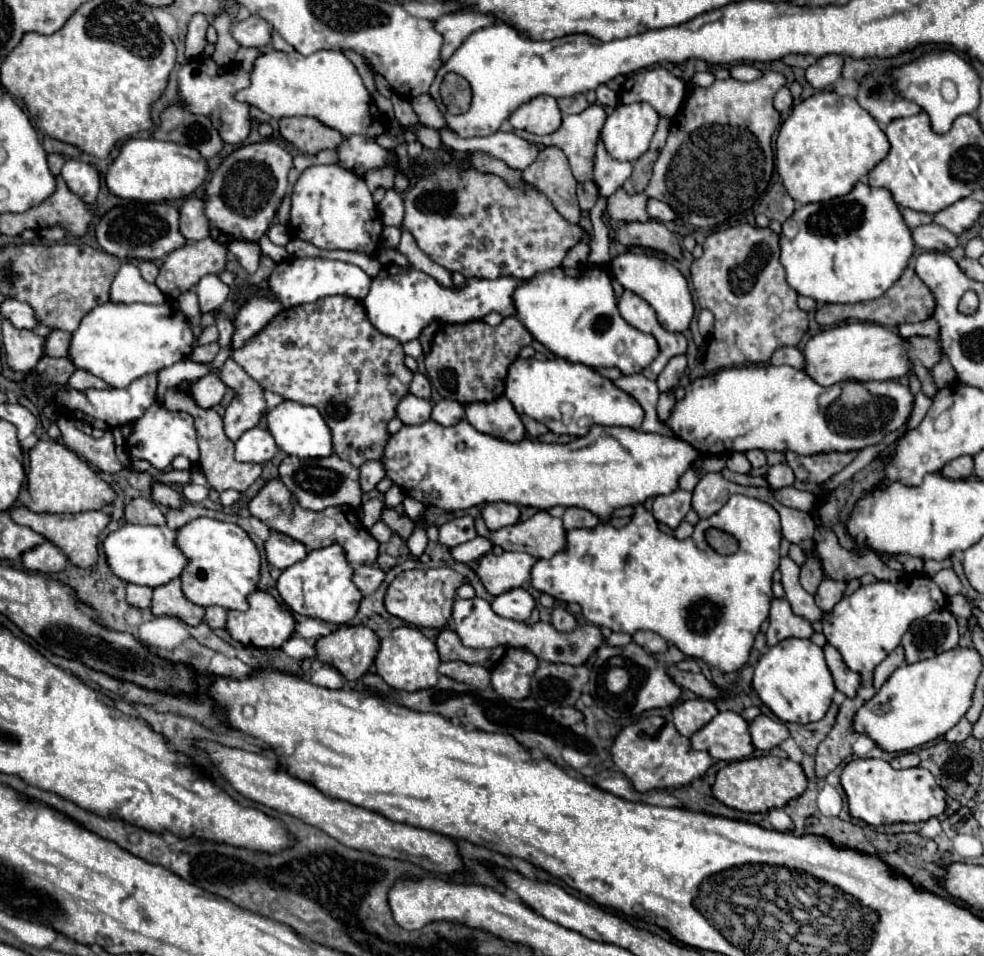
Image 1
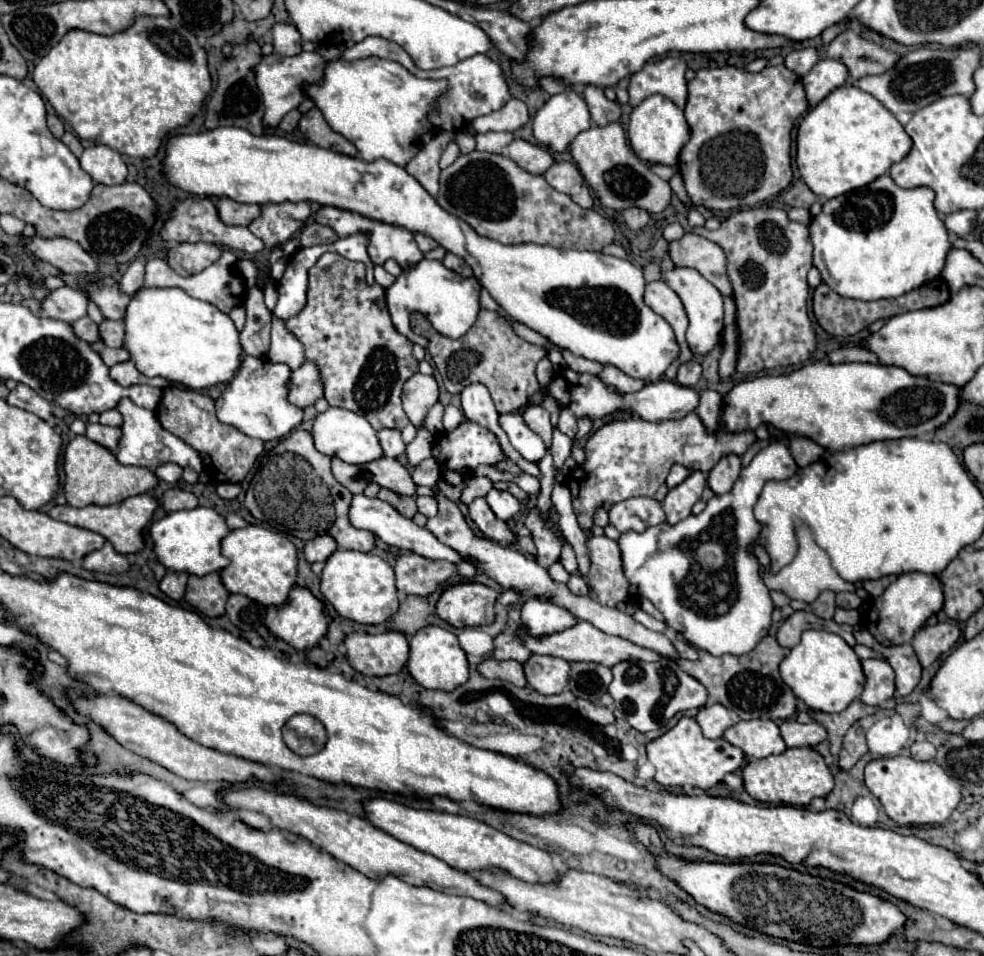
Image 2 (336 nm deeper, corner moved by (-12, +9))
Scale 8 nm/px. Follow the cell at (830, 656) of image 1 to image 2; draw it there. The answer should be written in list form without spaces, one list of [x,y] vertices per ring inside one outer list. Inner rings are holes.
[[[865,659],[863,661],[863,673],[867,677],[865,689],[861,693],[861,701],[865,705],[879,707],[895,693],[895,677],[893,669],[889,669],[889,663],[885,659]]]

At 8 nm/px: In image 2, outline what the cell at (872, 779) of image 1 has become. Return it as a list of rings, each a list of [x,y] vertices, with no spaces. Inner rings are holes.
[[[909,755],[875,759],[865,767],[865,785],[899,825],[941,825],[961,801],[961,785],[935,761],[915,761]]]

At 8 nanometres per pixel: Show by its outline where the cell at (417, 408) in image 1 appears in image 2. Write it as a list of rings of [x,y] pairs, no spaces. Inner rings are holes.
[[[447,405],[445,415],[443,415],[443,427],[445,427],[445,431],[453,431],[453,429],[457,429],[457,425],[461,425],[463,419],[465,419],[465,417],[463,417],[463,413],[461,413],[457,407]]]

